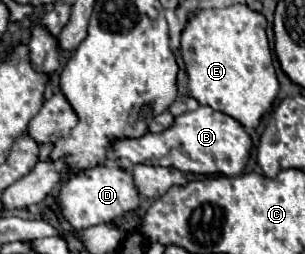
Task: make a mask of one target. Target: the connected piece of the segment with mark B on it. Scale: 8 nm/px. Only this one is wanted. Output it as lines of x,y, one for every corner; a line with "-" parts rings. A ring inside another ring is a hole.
199,106
195,112
187,112
175,118
173,126
153,134
147,132
143,138
119,138
115,146
111,146
111,152
119,158
127,158
133,164
151,164
151,166
171,166
181,172
191,174
243,174
245,164
249,160
249,152
253,148
251,136
243,130
243,126
223,114
215,112
209,106

